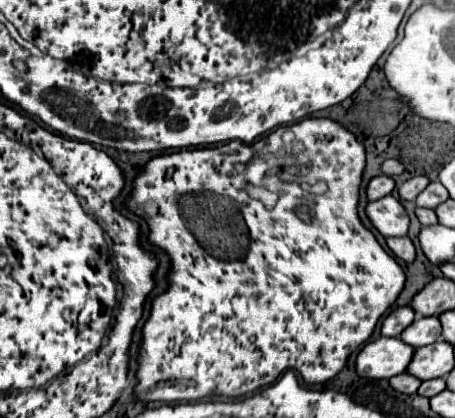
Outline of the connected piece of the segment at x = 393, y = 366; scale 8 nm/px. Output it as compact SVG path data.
M377 338L359 348L355 358L357 376L381 380L403 374L411 362L413 348L399 338Z

